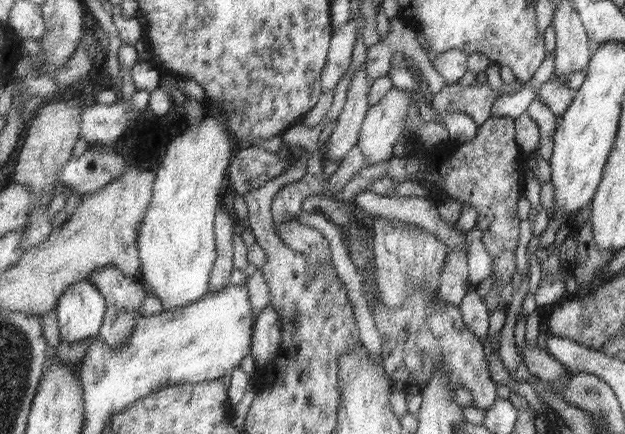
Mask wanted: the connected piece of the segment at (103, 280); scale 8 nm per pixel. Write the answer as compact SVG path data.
M110 266L102 267L95 273L92 273L90 281L98 285L98 289L102 291L102 295L104 295L106 301L108 301L105 323L98 337L109 343L112 348L123 345L123 342L127 341L134 332L138 318L142 318L142 304L144 304L144 300L146 300L146 296L148 296L149 289L140 278L130 278L120 269Z

